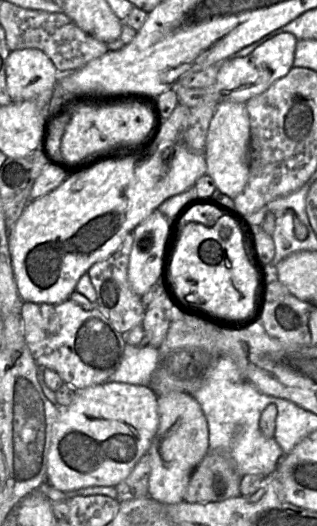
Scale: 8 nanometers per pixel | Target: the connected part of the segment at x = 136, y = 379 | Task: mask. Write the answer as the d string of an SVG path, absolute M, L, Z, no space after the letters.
M126 344L121 363L108 381L148 386L158 361L157 348L151 345L135 347Z

